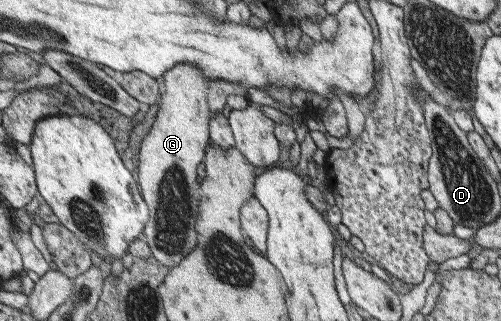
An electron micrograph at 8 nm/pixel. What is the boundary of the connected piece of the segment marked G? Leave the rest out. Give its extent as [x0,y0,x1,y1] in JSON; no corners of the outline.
[134,64,209,270]

